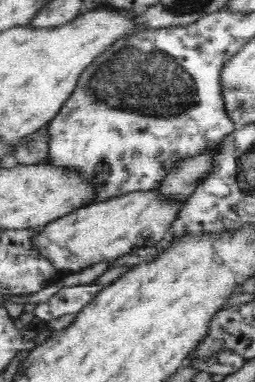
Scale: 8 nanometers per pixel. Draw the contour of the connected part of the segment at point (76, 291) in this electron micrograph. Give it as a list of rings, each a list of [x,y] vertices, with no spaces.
[[[96,282],[63,287],[48,301],[38,303],[33,312],[43,322],[64,316],[64,314],[76,314],[104,287]]]

